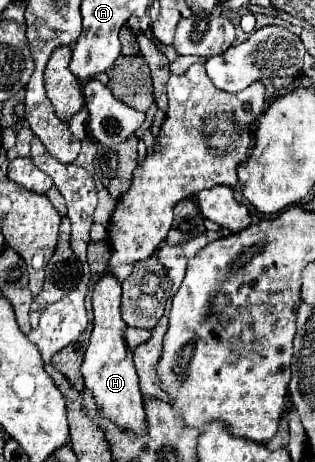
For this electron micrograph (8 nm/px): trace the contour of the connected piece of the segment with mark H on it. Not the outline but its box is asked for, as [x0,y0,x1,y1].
[81,273,145,433]

